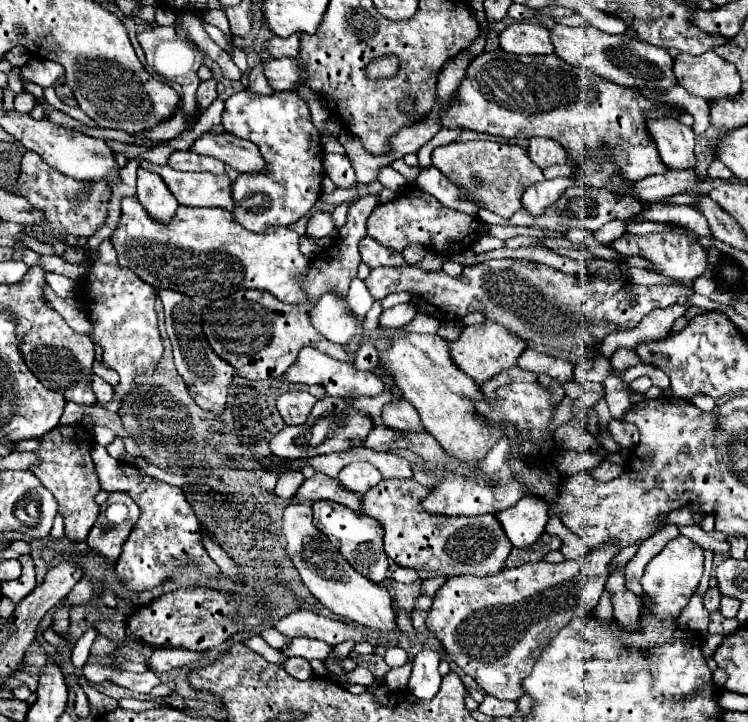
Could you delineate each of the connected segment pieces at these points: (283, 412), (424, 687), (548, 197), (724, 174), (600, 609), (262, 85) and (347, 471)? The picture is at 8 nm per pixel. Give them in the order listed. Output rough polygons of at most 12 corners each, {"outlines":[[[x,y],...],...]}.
{"outlines":[[[308,392],[278,396],[286,424],[304,424],[316,398]],[[423,649],[414,659],[408,690],[422,700],[440,690],[440,656]],[[554,178],[526,188],[522,206],[538,218],[576,178]],[[714,160],[708,166],[710,178],[730,180],[732,172]],[[604,592],[594,616],[600,622],[612,620],[610,594]],[[262,64],[250,70],[250,90],[274,92],[262,72]],[[370,462],[344,466],[338,482],[366,494],[382,474]]]}

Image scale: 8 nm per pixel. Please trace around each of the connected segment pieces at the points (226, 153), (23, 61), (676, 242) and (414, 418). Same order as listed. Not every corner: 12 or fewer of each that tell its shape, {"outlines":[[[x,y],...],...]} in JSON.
{"outlines":[[[204,132],[192,152],[238,172],[264,172],[256,144],[234,134]],[[24,47],[9,50],[3,59],[14,67],[27,64],[29,53]],[[622,234],[612,248],[654,274],[696,280],[708,248],[694,236]],[[394,398],[382,420],[398,432],[424,430],[416,408]]]}

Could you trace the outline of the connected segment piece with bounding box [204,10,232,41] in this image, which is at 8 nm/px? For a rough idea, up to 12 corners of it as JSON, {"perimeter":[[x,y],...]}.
{"perimeter":[[208,10],[204,20],[218,26],[231,41],[228,18],[222,10]]}

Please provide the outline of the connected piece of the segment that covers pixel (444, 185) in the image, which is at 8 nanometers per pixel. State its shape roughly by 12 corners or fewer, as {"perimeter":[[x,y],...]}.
{"perimeter":[[436,166],[416,178],[420,190],[452,210],[476,216],[468,200]]}

